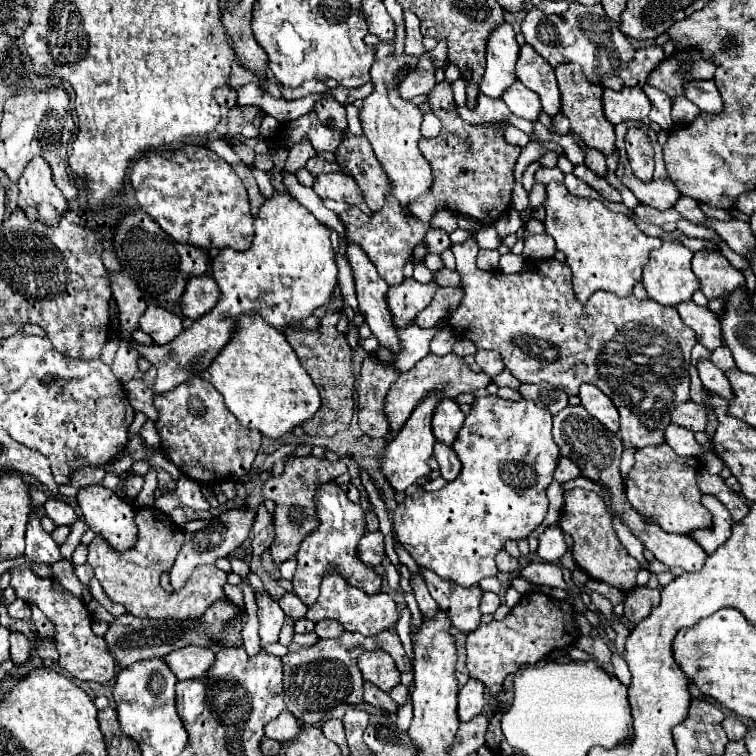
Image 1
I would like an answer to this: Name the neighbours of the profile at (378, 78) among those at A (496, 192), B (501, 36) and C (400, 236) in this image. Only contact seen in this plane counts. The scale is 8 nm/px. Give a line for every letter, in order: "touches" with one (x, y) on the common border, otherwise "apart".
A: touches (430, 172)
B: apart
C: touches (398, 201)

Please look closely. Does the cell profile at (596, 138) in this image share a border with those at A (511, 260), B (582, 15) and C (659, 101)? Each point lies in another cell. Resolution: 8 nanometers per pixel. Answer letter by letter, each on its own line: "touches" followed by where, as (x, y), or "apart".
A: apart
B: touches (578, 64)
C: apart

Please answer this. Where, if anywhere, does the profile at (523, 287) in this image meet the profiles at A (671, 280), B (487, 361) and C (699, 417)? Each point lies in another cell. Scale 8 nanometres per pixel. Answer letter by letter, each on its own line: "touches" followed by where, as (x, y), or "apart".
A: touches (660, 303)
B: touches (495, 351)
C: touches (676, 407)

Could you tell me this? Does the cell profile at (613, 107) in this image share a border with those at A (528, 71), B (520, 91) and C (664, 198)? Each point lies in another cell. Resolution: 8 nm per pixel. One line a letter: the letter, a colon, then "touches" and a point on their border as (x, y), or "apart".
A: apart
B: apart
C: touches (628, 120)

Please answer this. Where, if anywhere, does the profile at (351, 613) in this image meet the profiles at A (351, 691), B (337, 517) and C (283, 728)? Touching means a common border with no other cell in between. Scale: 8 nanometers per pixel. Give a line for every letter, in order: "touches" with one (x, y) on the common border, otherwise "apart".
A: touches (370, 636)
B: touches (345, 581)
C: apart

